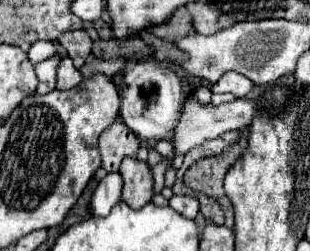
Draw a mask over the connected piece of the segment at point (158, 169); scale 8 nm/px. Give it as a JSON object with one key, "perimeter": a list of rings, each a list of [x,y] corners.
{"perimeter":[[[164,158],[160,164],[156,164],[152,168],[152,176],[154,176],[154,192],[160,192],[164,188],[164,172],[168,168],[168,164],[172,162],[172,158]]]}

